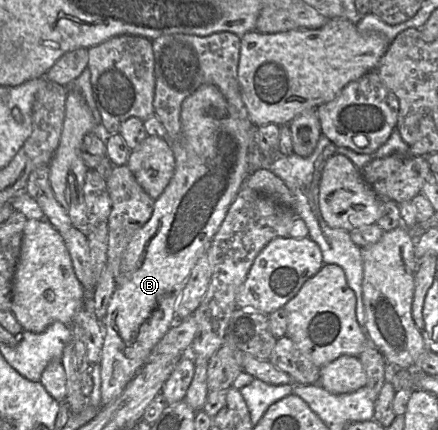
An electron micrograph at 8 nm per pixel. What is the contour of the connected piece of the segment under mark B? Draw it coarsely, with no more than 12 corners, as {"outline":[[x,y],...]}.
{"outline":[[214,85],[183,100],[173,176],[101,321],[101,406],[178,320],[249,175],[250,129]]}

